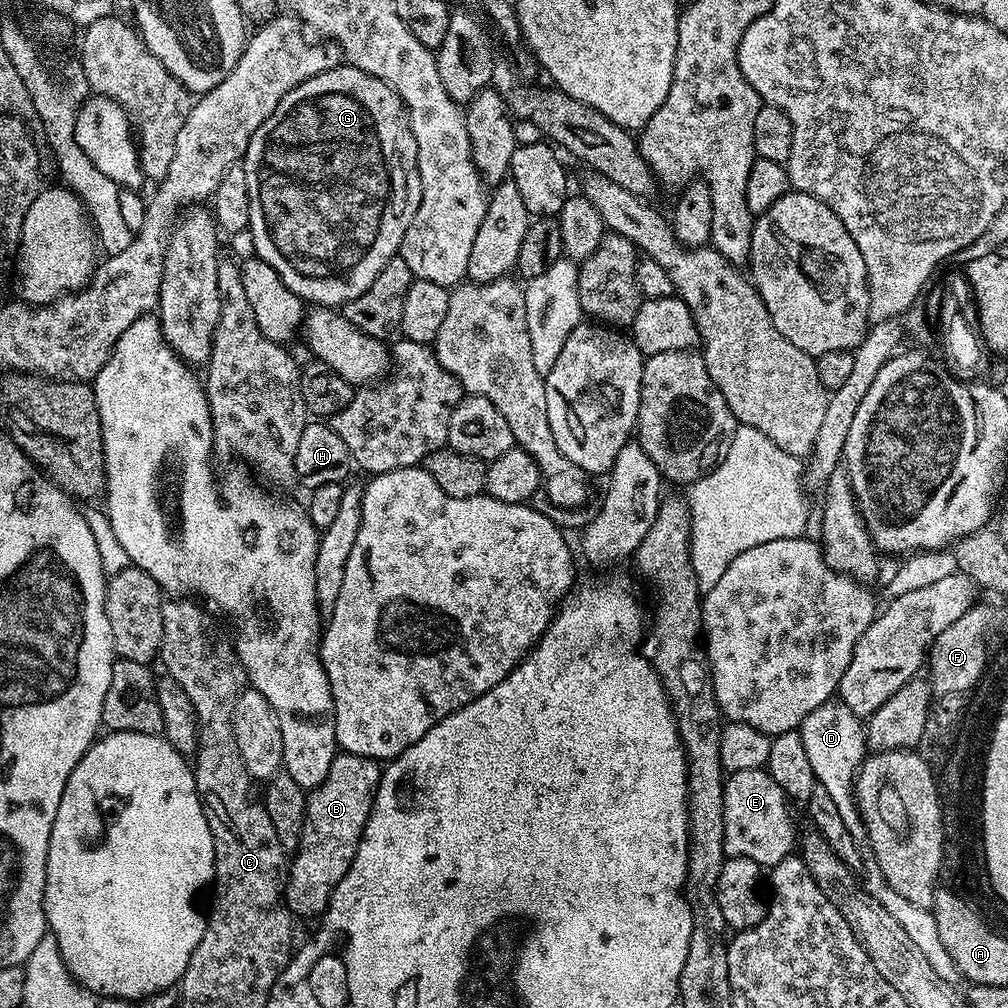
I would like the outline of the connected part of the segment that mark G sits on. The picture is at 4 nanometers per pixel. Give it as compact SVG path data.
M341 66L310 78L290 90L282 102L278 102L278 110L254 130L244 151L242 161L246 170L246 182L250 186L250 222L248 232L252 236L252 248L255 259L266 262L266 266L274 266L278 278L286 284L289 291L308 306L339 309L346 302L358 298L358 294L366 294L370 290L370 282L382 274L382 266L390 262L400 251L400 243L410 226L414 222L414 214L418 214L418 202L422 198L420 185L420 171L418 170L418 146L414 142L412 127L408 121L408 108L402 98L386 82L366 74L362 70L351 66Z

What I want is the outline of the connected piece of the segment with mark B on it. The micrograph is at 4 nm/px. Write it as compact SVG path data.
M340 752L330 762L326 778L322 778L318 787L307 793L302 834L296 851L291 853L290 867L286 872L284 899L288 901L293 917L320 918L328 909L338 882L342 882L346 870L350 870L350 862L354 862L358 842L374 806L381 775L382 768L377 761Z

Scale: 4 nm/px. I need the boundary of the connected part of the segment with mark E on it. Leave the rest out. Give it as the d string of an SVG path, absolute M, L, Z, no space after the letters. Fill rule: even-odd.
M764 768L727 773L724 781L725 857L750 858L761 866L771 866L793 855L798 844L798 832L792 825L790 801L782 786L770 778Z

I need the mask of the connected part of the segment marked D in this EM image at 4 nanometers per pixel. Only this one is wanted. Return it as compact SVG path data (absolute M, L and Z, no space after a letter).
M829 702L810 710L800 723L799 734L806 757L816 775L816 783L821 784L830 794L834 806L838 806L838 814L842 822L846 822L846 830L856 841L865 839L864 819L860 817L860 808L856 805L856 773L866 759L866 732L859 717L848 709L845 704Z

